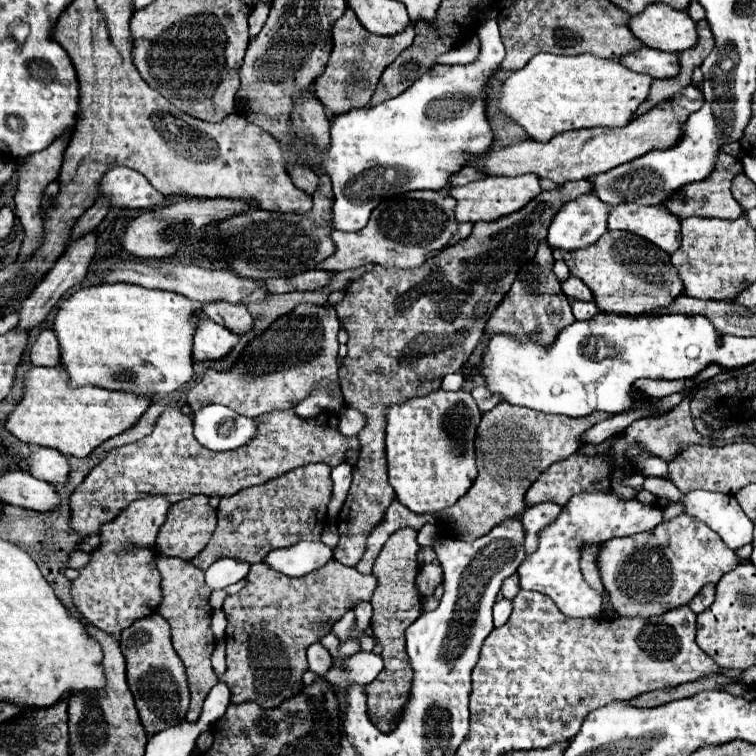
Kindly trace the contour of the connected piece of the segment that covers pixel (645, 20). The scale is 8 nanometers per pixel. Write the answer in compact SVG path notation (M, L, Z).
M652 3L642 13L630 15L628 17L628 27L634 33L634 37L642 41L642 45L658 49L658 51L678 53L678 51L690 49L696 43L696 37L698 37L696 35L696 23L690 19L690 15L686 11L672 9L666 3Z

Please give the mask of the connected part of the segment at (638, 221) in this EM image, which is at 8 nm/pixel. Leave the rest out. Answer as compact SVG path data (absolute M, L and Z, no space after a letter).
M632 201L610 205L608 229L632 231L664 249L668 255L680 247L680 221L660 205L644 207Z

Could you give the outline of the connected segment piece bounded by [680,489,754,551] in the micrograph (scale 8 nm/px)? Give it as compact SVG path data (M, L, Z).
M698 489L682 493L680 503L686 515L706 523L730 549L736 551L746 543L752 543L754 523L744 515L734 495Z

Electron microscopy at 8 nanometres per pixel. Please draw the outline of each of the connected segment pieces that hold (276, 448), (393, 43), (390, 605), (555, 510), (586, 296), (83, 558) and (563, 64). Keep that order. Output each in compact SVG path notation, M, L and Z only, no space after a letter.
M166 407L166 411L154 423L154 429L150 435L146 435L144 439L140 439L136 443L112 449L104 457L104 461L100 461L88 473L88 477L82 481L82 485L76 487L76 491L70 495L70 517L72 517L70 527L76 535L80 535L80 539L86 539L90 535L98 535L100 525L114 521L116 515L120 515L120 511L124 507L128 507L132 501L142 499L142 497L168 495L172 503L176 503L180 499L188 499L198 493L208 495L208 497L216 497L216 495L224 497L224 495L234 495L246 487L266 483L268 479L274 479L290 469L296 469L296 467L308 465L308 463L322 461L330 467L336 467L344 461L344 453L348 449L358 449L358 439L340 435L336 429L336 421L338 421L338 413L328 413L328 415L320 413L312 421L300 421L292 409L290 411L272 411L272 413L266 413L260 417L260 433L256 433L256 437L252 441L248 441L248 445L234 449L234 451L210 451L210 449L198 445L190 417L184 415L182 411Z
M346 9L346 13L332 27L334 47L328 65L324 73L314 81L316 95L320 95L320 101L324 101L328 115L332 117L332 113L344 113L344 109L352 109L352 107L366 107L378 85L382 71L398 57L400 51L412 45L412 39L414 39L414 23L410 23L408 29L396 35L380 37L368 33L358 21L358 17L352 13L352 9Z
M412 527L398 529L384 543L372 569L372 575L378 579L378 585L370 599L374 609L370 627L372 627L376 645L382 647L380 657L384 661L384 669L372 683L364 687L364 691L368 699L368 717L382 733L388 733L396 727L396 715L402 711L408 699L408 685L412 681L412 669L406 655L404 631L422 615L422 593L416 589L416 575L420 573L420 563L416 559L418 551L420 551L420 545L416 543L416 531Z
M540 503L534 507L528 507L520 515L520 523L524 527L524 551L526 555L532 555L540 541L540 531L546 529L552 521L558 519L562 513L562 507L556 503Z
M570 277L568 281L564 281L562 283L562 291L572 299L580 299L580 301L592 301L594 299L590 289L578 277Z
M72 551L70 553L70 561L68 561L68 567L70 569L82 569L82 567L86 567L88 565L88 561L90 561L90 555L88 553L84 553L84 551Z
M538 53L502 81L498 109L518 123L530 139L548 141L548 137L572 129L628 125L632 113L648 97L650 81L652 77L626 69L618 59Z

